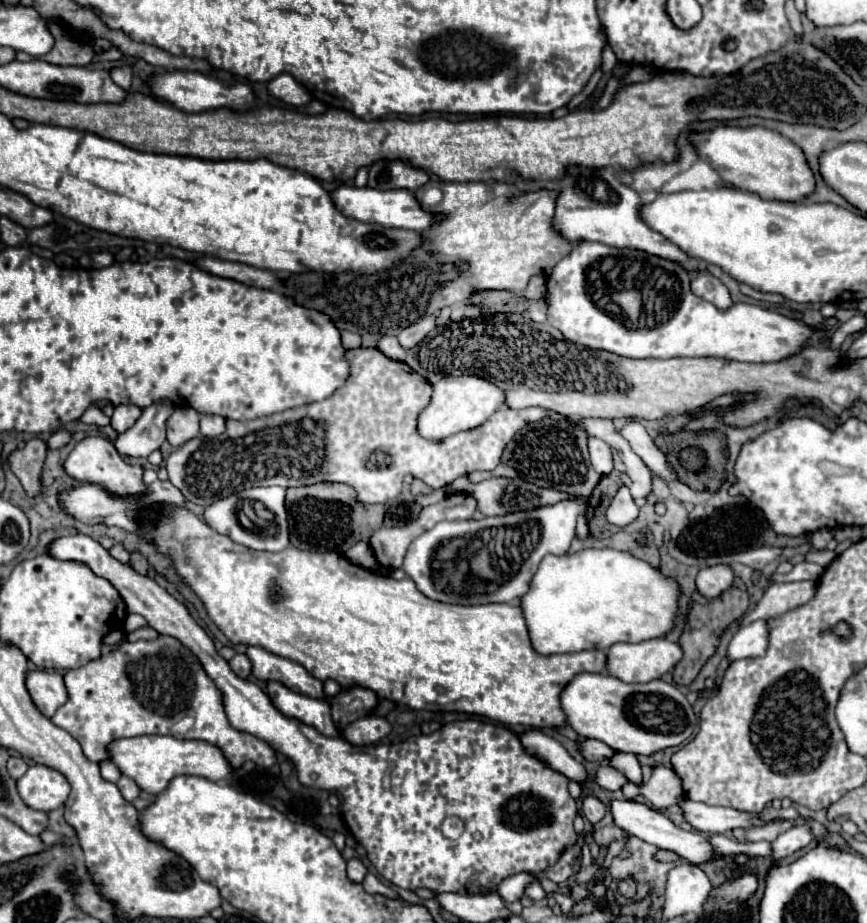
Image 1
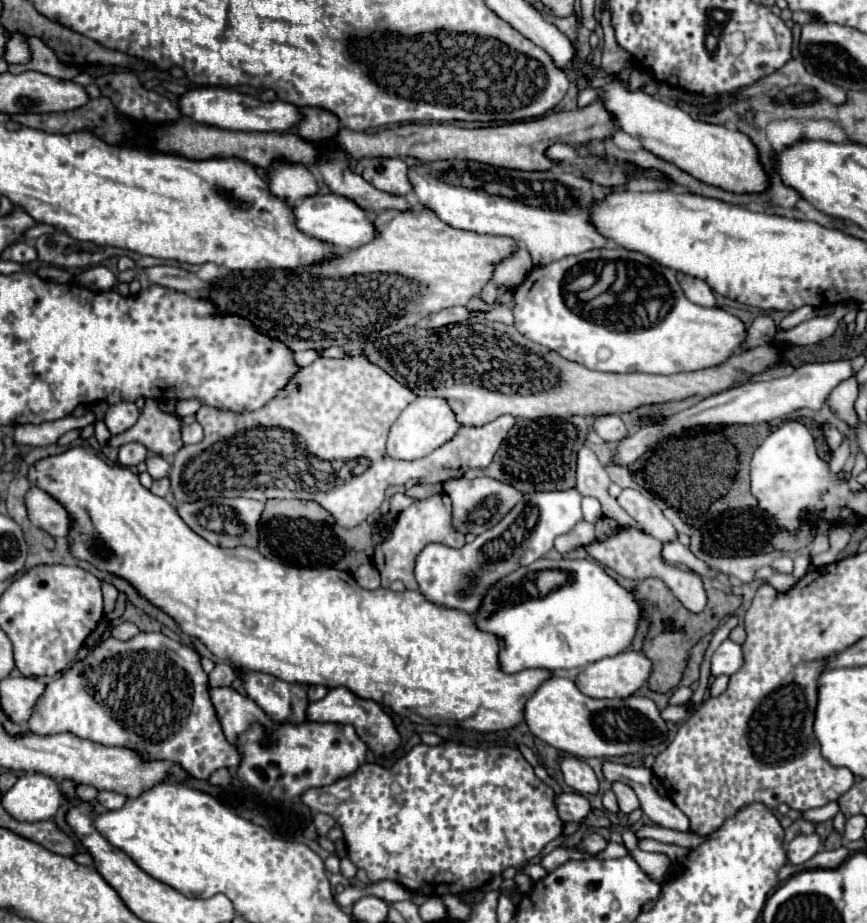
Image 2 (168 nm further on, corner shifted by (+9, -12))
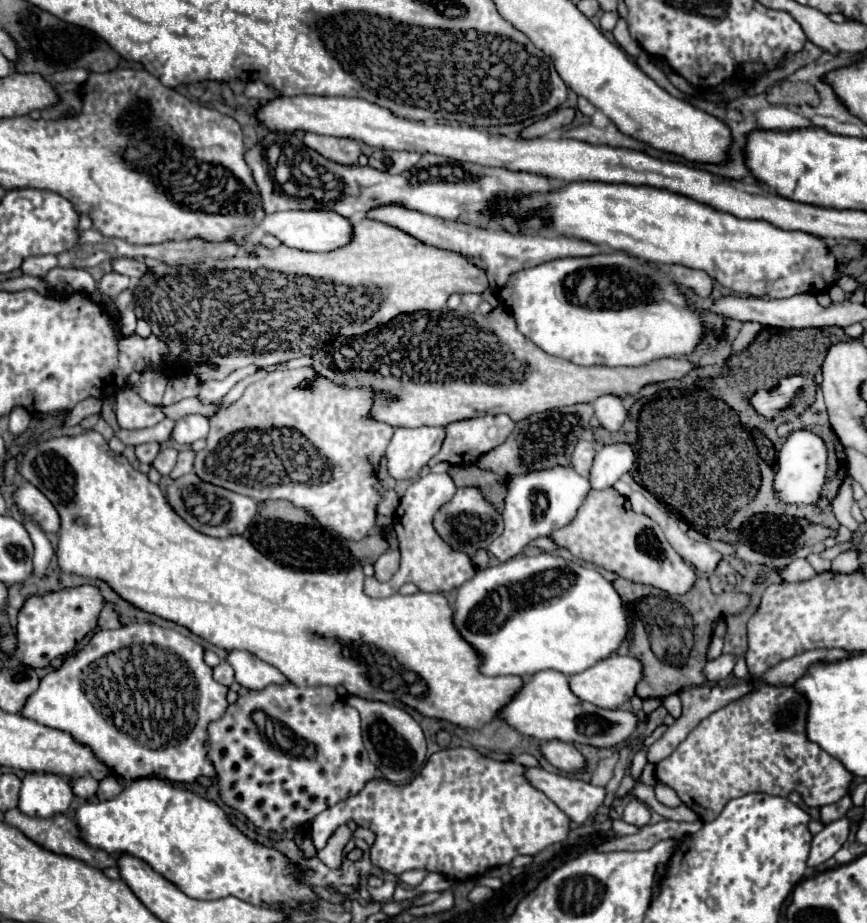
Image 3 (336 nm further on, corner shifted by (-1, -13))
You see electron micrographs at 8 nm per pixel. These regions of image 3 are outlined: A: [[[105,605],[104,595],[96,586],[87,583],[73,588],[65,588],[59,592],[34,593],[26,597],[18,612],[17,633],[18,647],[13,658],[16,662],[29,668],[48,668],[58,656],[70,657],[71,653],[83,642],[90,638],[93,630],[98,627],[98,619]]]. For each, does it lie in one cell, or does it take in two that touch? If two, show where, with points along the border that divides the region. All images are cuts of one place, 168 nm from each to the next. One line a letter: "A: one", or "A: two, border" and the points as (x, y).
A: one

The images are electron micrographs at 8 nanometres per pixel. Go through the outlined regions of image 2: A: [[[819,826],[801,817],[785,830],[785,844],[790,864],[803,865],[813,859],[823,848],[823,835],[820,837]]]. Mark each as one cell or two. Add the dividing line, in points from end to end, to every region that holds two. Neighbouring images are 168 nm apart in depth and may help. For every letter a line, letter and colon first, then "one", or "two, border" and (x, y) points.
A: two, border (818, 831), (811, 833), (800, 832), (786, 845)

